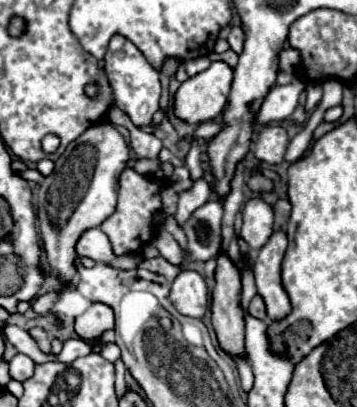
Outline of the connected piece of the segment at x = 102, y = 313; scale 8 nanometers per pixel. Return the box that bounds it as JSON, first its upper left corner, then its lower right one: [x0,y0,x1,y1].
[75,303,113,341]

